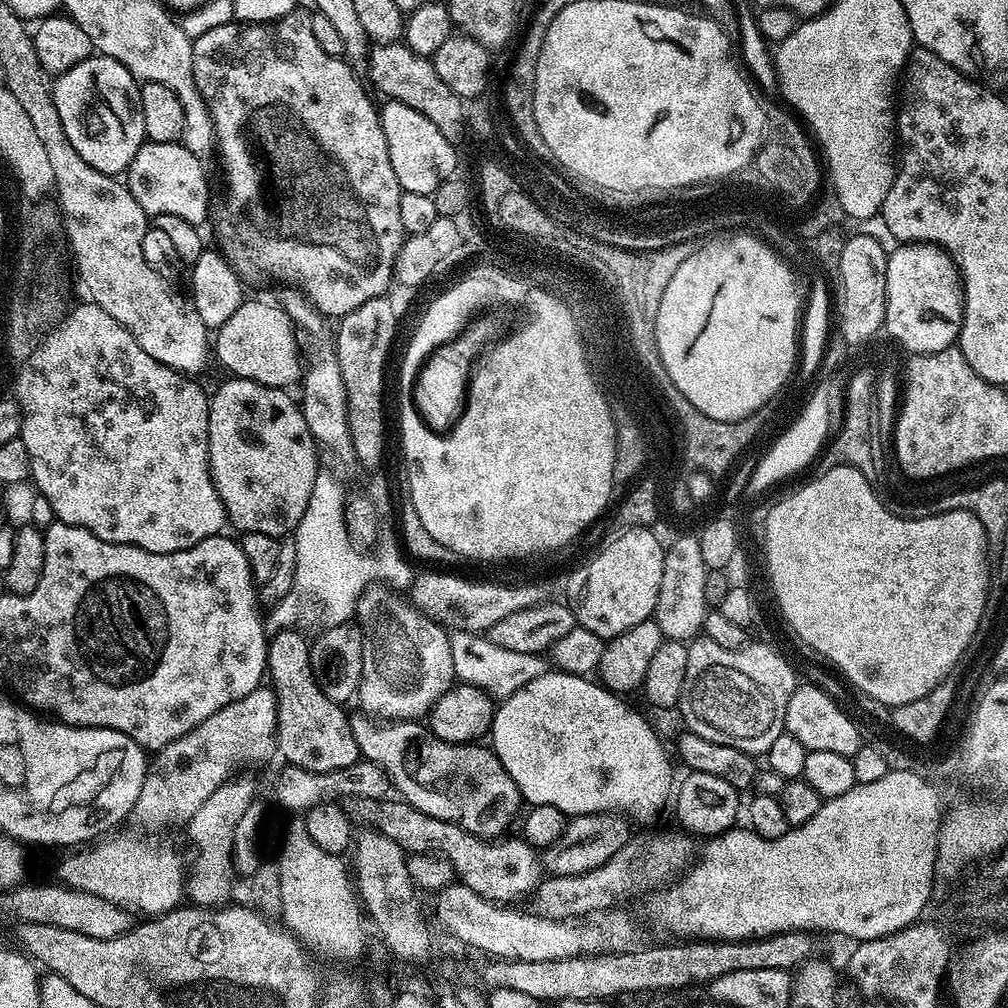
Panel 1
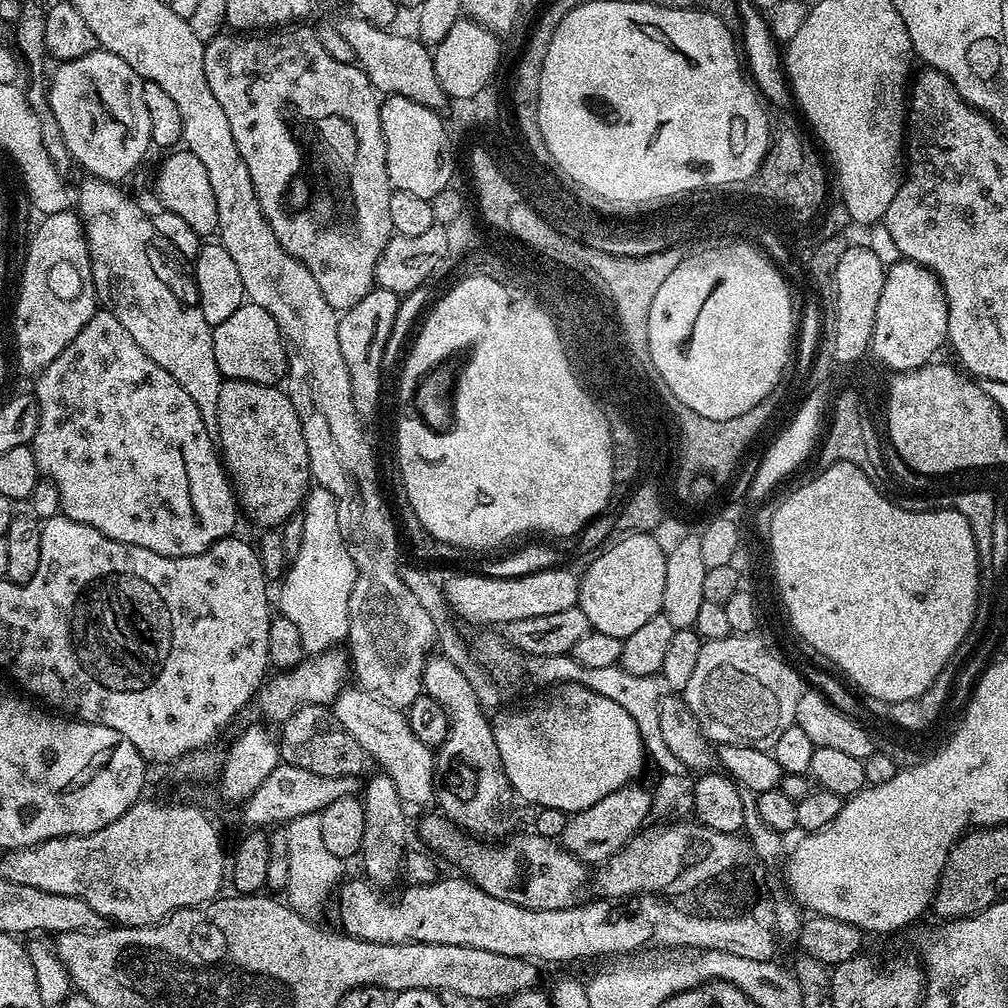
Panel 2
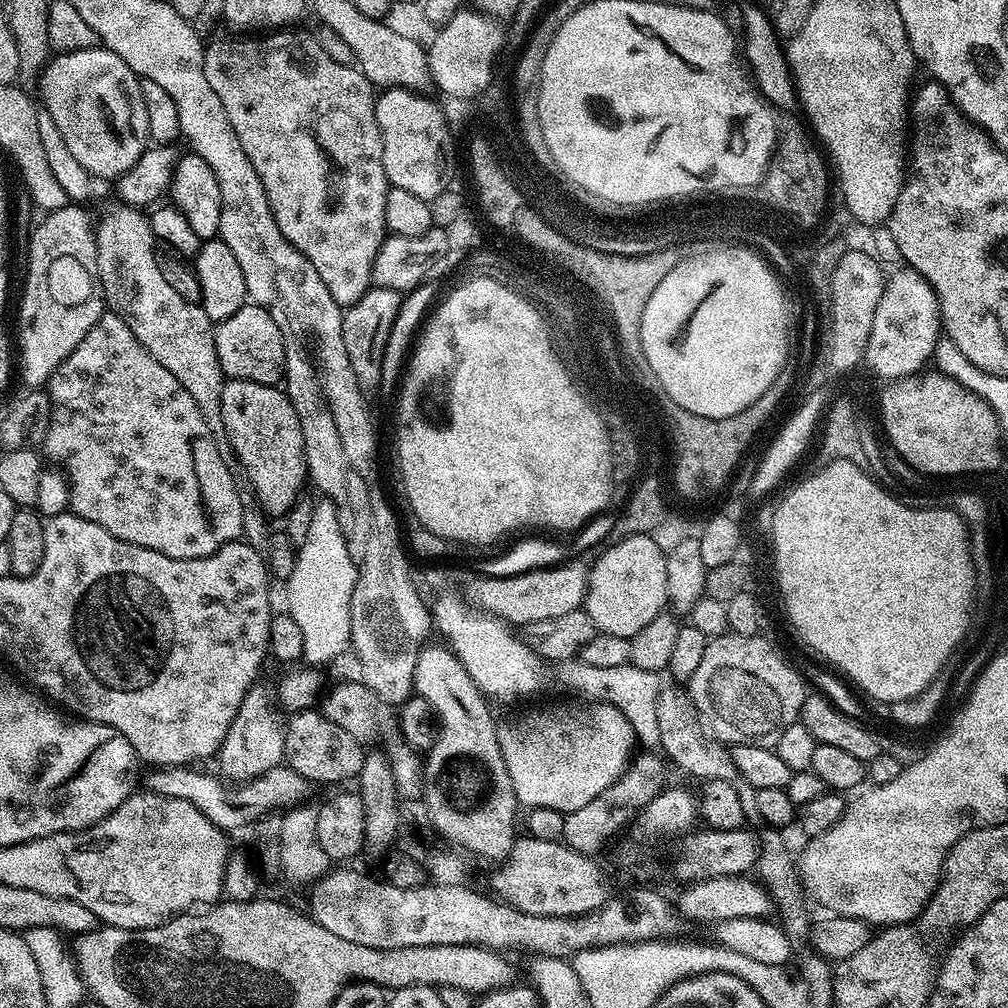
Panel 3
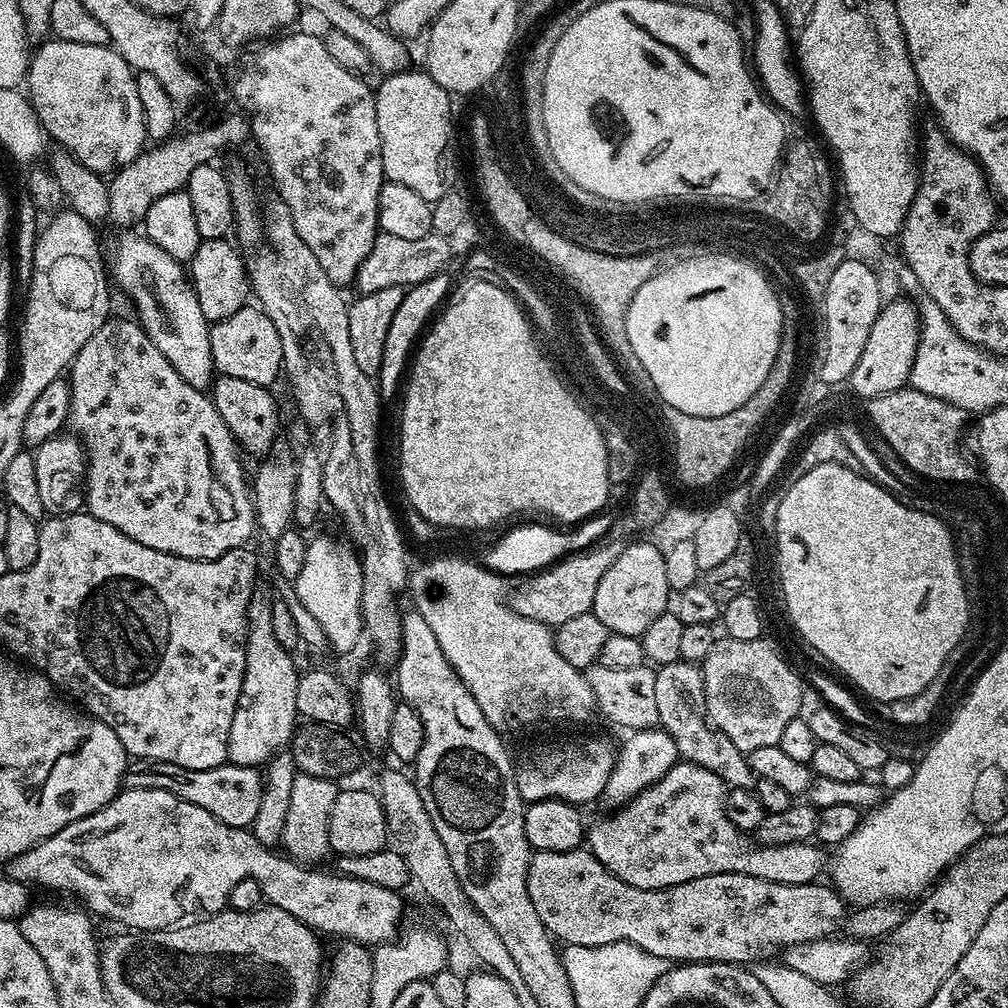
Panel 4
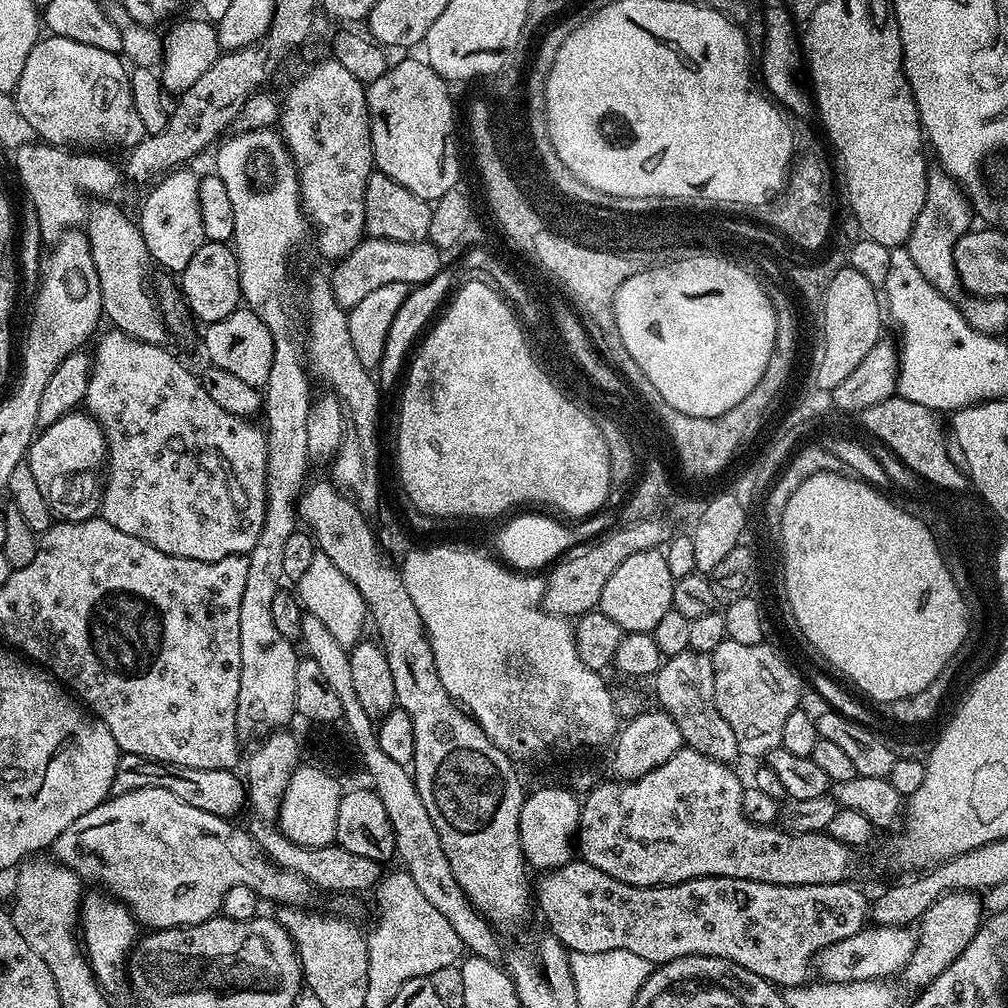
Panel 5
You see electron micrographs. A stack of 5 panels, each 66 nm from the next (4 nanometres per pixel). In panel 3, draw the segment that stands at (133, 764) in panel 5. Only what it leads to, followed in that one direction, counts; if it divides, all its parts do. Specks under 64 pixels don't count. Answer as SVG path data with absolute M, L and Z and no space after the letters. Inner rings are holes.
M170 764L152 766L144 776L143 787L149 792L166 798L182 798L182 802L190 802L214 826L224 829L225 833L233 834L239 828L247 829L256 820L260 820L275 810L287 810L299 805L306 788L306 782L294 769L281 766L274 770L266 770L266 774L253 776L243 782L229 782L219 775L211 776L208 772L199 772L199 767Z

